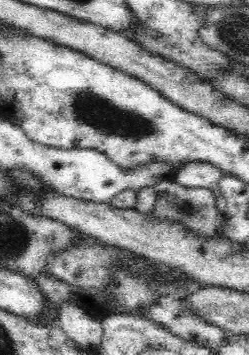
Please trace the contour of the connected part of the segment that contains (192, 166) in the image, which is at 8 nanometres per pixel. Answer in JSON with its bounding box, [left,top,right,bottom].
[174,162,227,212]

